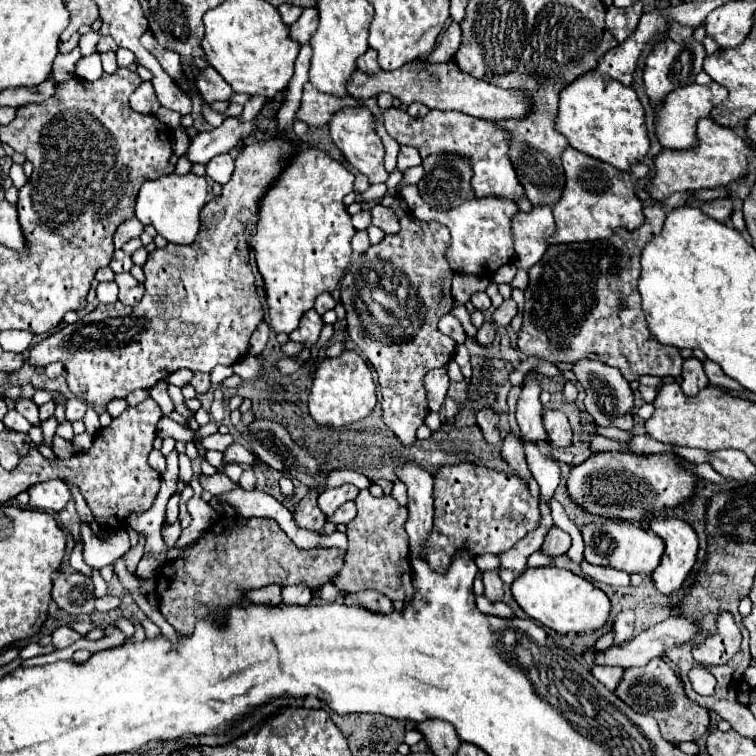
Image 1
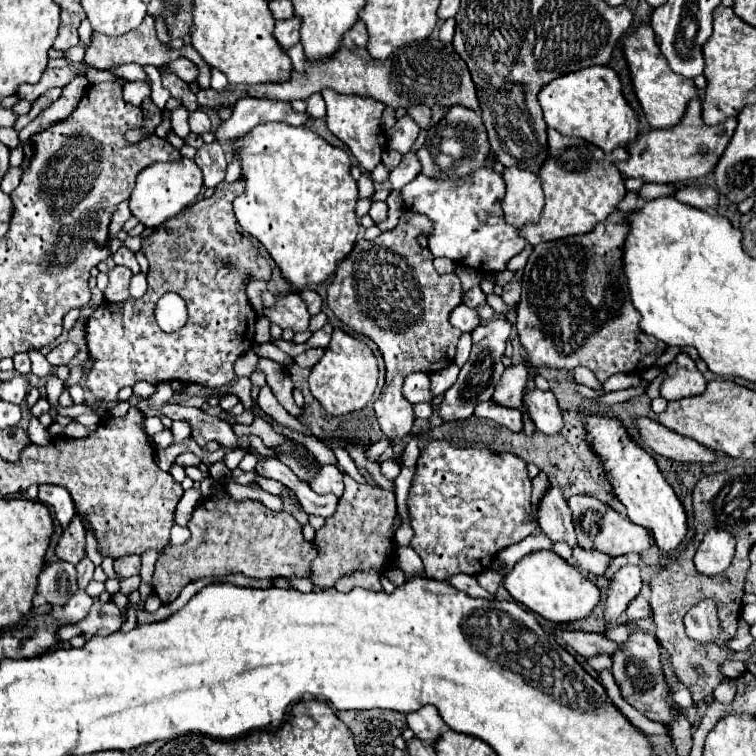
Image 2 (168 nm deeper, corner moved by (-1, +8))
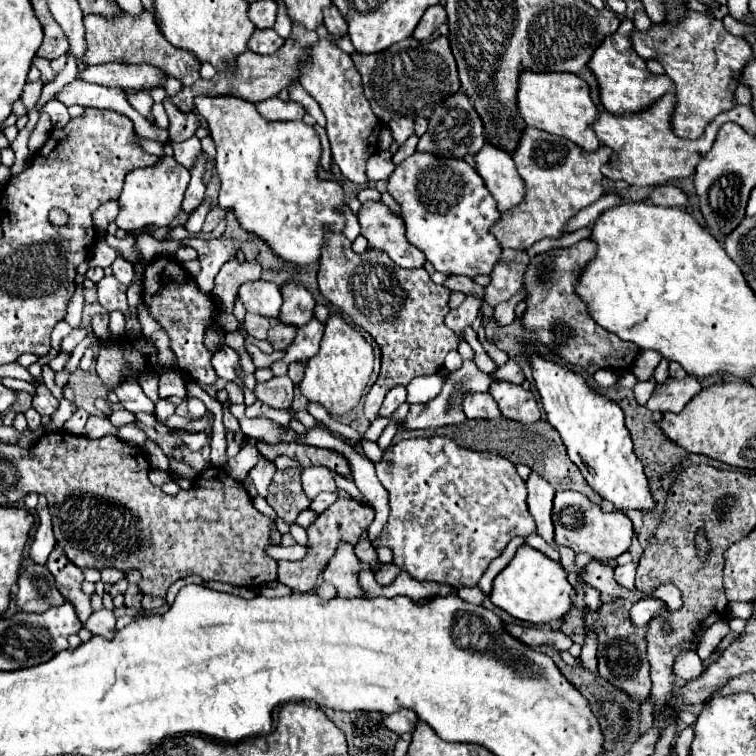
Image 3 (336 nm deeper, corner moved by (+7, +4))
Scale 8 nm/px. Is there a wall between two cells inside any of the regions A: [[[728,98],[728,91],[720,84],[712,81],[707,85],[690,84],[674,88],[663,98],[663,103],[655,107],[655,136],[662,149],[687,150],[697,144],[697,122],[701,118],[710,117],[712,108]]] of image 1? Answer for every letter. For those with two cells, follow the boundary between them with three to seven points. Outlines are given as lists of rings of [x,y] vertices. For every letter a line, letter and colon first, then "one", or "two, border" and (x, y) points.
A: one

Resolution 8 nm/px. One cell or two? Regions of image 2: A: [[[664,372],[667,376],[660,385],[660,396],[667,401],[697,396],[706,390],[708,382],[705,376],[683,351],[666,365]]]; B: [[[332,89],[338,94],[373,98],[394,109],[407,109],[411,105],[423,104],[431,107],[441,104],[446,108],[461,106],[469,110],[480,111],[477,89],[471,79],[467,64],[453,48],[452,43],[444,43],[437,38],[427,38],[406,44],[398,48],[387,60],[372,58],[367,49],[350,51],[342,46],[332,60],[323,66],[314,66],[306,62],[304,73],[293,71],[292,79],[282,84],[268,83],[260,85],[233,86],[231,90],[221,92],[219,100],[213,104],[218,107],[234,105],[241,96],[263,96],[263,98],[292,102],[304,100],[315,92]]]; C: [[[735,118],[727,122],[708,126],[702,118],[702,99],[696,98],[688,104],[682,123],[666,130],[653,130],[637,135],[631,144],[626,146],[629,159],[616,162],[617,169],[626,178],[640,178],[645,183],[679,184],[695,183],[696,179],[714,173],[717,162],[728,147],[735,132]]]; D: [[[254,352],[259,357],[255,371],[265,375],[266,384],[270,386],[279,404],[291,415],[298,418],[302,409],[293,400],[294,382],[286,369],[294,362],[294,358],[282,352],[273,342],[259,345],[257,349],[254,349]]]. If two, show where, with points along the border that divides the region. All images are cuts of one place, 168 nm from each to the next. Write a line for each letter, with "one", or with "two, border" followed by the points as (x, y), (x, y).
A: one
B: one
C: one
D: two, border (259, 357), (269, 357), (285, 367)

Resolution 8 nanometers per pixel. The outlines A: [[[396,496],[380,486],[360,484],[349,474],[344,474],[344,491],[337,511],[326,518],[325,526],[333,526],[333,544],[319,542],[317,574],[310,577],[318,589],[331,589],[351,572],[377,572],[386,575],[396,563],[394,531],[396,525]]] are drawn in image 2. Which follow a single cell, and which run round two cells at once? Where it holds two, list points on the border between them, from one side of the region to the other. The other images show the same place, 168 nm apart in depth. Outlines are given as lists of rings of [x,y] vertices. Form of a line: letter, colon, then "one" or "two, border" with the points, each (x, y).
A: one

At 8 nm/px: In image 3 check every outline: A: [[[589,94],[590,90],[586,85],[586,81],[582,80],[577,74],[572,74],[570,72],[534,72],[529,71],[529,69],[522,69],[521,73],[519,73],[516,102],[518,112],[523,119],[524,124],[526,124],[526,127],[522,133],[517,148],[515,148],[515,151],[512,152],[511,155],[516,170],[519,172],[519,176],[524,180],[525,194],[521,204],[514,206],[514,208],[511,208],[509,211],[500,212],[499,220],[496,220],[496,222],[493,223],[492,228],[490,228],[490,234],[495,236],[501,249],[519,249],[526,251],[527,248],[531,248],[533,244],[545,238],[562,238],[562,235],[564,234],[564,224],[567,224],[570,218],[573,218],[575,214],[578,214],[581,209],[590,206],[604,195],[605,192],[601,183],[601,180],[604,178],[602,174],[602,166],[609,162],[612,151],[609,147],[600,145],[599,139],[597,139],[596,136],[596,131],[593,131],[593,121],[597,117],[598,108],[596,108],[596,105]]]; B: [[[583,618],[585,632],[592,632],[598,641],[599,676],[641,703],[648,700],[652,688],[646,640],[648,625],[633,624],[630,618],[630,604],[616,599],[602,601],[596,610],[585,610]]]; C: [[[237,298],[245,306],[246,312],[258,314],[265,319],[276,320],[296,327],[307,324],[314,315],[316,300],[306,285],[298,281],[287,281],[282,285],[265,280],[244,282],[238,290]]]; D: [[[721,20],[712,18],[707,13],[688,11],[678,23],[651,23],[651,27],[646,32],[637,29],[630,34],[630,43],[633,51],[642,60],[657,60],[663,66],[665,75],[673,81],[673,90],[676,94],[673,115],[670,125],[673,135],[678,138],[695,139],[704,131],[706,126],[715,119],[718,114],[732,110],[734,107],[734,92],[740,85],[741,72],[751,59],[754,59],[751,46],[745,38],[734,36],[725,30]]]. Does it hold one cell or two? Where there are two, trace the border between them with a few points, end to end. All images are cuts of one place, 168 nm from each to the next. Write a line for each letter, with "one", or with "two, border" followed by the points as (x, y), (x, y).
A: two, border (526, 127), (537, 127), (555, 135), (567, 137), (587, 151), (593, 151), (600, 145)
B: one
C: two, border (280, 285), (281, 304), (277, 311), (276, 319)
D: one

